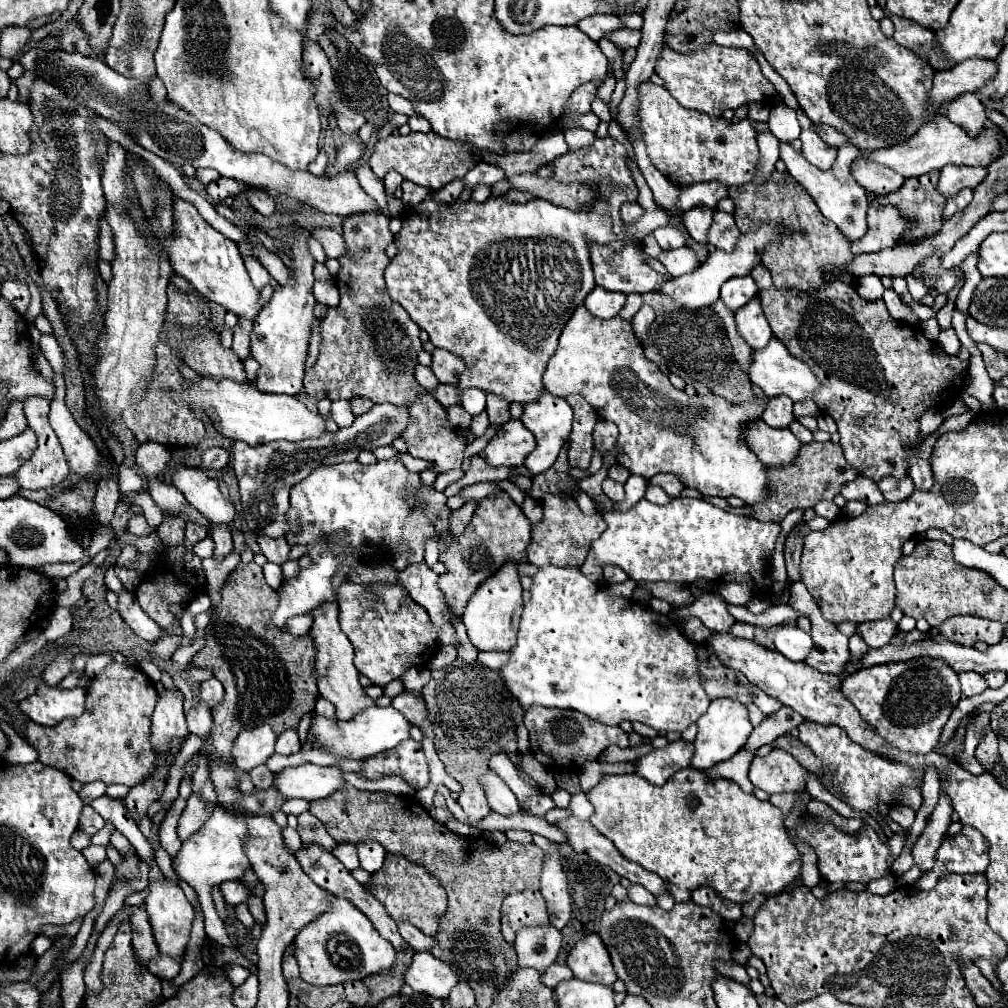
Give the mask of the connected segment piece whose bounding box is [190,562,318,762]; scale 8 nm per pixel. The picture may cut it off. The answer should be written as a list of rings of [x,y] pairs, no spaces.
[[[256,562],[242,564],[230,572],[226,582],[220,588],[222,600],[218,606],[210,610],[210,624],[206,626],[206,644],[198,654],[192,656],[192,666],[196,668],[210,668],[214,678],[224,684],[224,702],[212,710],[214,726],[212,726],[212,744],[220,752],[220,756],[230,762],[230,748],[232,740],[236,740],[236,732],[244,728],[256,728],[260,724],[270,724],[276,734],[282,734],[288,728],[296,728],[300,718],[314,710],[314,702],[318,696],[316,686],[316,668],[314,668],[314,644],[312,638],[306,634],[302,638],[294,638],[282,630],[272,628],[270,616],[276,610],[278,596],[266,584],[262,568]]]

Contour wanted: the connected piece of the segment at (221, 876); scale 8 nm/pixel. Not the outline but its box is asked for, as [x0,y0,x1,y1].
[172,806,250,948]

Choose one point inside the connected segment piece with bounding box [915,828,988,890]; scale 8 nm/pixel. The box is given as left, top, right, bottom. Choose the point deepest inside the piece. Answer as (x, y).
(956, 853)

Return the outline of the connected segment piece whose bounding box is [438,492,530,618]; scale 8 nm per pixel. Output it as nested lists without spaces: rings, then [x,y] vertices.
[[[498,492],[486,496],[478,502],[474,516],[466,530],[450,544],[444,552],[440,552],[440,562],[446,566],[446,574],[438,576],[438,588],[444,594],[444,602],[450,608],[452,616],[462,618],[466,606],[466,594],[472,594],[490,574],[494,574],[504,562],[522,562],[526,556],[526,546],[530,540],[530,524],[522,510],[514,504],[514,500],[506,492]]]

